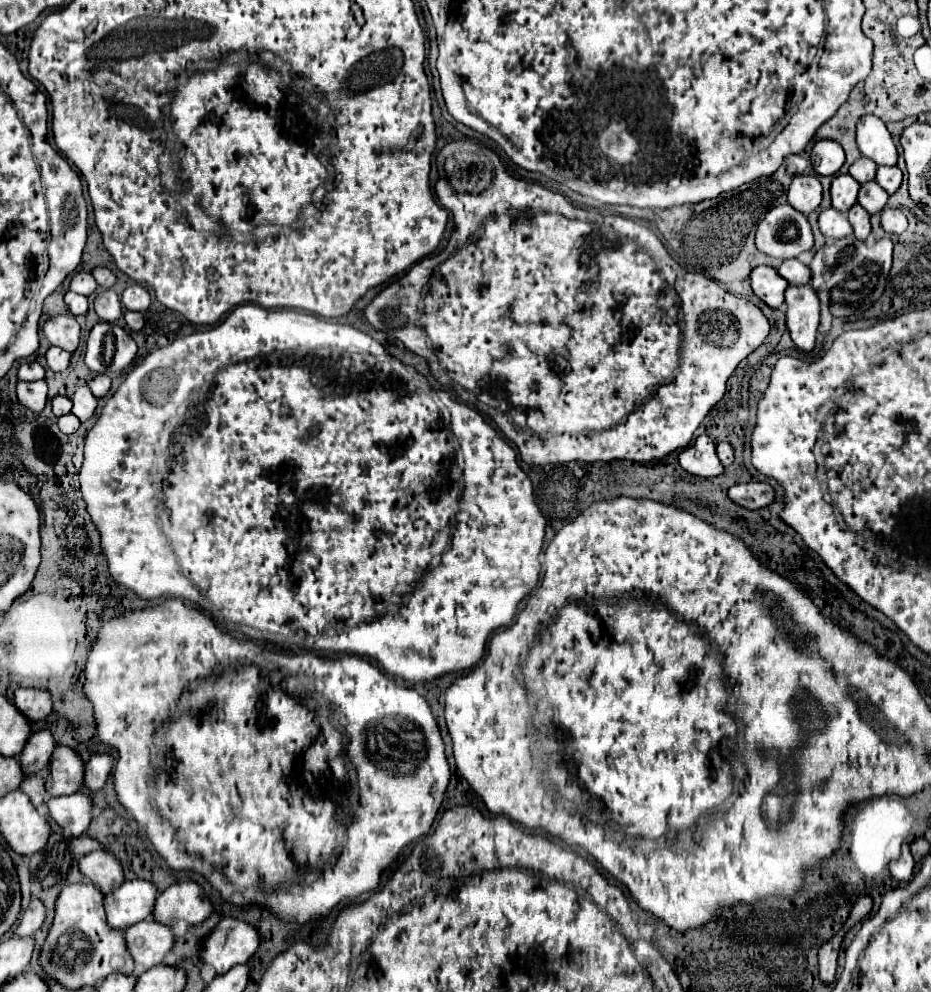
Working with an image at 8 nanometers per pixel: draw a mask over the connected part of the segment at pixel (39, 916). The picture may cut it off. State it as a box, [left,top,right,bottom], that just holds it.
[15,898,45,936]

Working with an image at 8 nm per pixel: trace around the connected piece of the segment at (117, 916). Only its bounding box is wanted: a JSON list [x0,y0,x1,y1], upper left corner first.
[105,878,159,928]

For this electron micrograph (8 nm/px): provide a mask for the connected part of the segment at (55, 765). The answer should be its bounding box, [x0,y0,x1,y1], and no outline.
[47,746,83,796]

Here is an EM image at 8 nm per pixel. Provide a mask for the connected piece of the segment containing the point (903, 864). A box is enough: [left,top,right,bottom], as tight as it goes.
[889,844,915,882]

